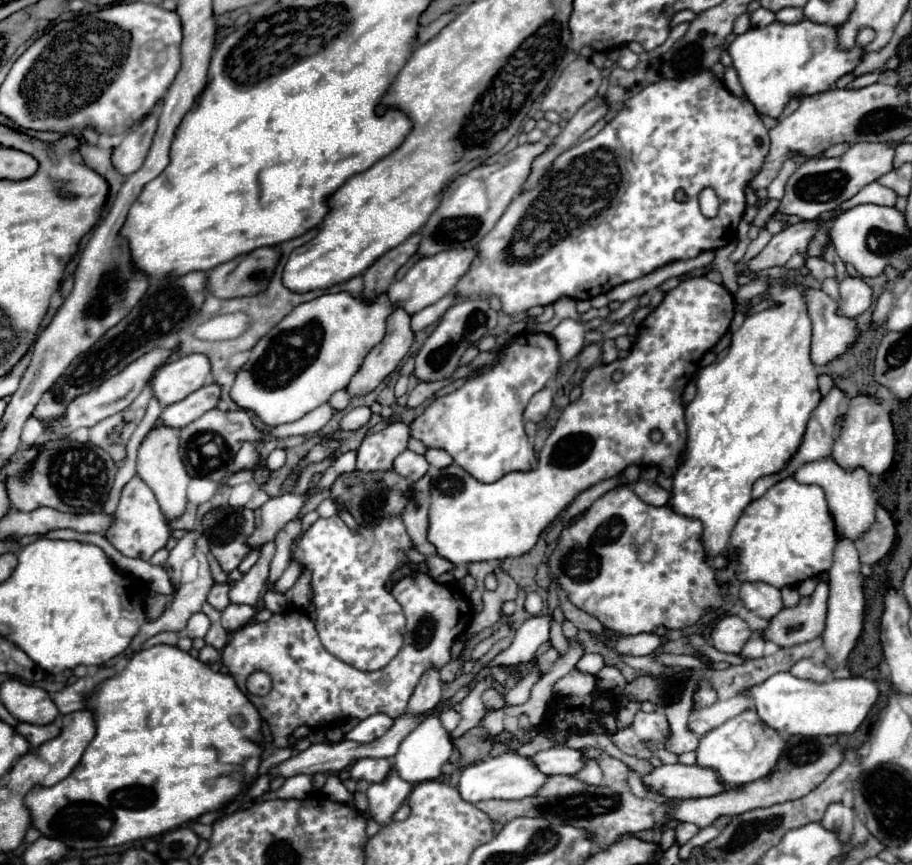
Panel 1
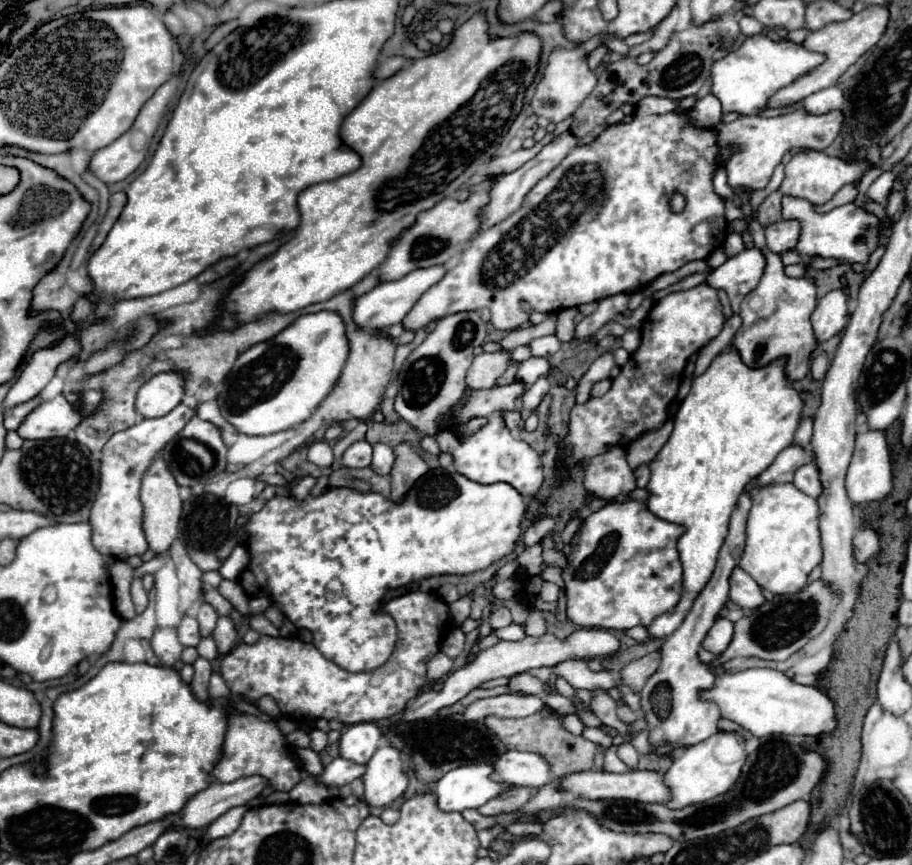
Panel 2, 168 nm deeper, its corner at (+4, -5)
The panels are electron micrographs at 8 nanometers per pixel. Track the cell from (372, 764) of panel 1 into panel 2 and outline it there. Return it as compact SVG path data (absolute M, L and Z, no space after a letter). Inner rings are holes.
M336 758L332 760L324 772L318 776L320 782L324 782L328 788L330 786L344 786L350 784L356 778L362 778L362 774L366 772L366 766L358 766L356 762L346 762L346 758Z

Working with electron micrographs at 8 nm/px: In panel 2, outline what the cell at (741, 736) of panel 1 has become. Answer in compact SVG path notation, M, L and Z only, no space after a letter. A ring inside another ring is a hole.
M718 732L706 738L706 742L688 746L682 756L674 758L672 766L664 774L664 782L672 790L672 798L666 802L666 806L684 808L688 804L698 804L716 798L718 794L724 794L740 778L744 762L746 762L746 738L738 732Z

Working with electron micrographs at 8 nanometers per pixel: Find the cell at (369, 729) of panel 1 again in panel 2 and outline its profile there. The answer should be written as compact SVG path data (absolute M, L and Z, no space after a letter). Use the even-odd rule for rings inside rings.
M352 724L346 726L340 738L340 756L358 764L366 764L378 750L382 732L376 724Z

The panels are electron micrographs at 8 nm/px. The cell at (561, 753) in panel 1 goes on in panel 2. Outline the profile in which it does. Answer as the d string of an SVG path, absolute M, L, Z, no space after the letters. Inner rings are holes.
M510 750L494 762L492 778L512 786L542 788L550 782L550 762L540 754Z

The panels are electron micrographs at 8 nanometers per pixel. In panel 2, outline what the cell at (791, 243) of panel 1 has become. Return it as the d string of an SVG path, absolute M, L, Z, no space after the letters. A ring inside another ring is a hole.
M744 248L740 254L728 258L720 268L712 270L706 278L706 284L712 288L722 288L728 294L728 300L732 304L732 312L740 314L740 304L754 286L758 286L762 274L766 268L766 256L762 250Z

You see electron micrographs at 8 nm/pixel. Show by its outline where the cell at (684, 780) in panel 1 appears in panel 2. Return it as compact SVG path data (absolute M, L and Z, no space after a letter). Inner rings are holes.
M588 770L588 772L576 772L568 778L562 778L562 788L572 792L574 796L588 798L588 800L636 800L636 802L658 802L664 804L666 798L670 798L670 790L666 790L666 784L662 782L662 774L654 770L628 770L624 774L610 774L604 770Z

